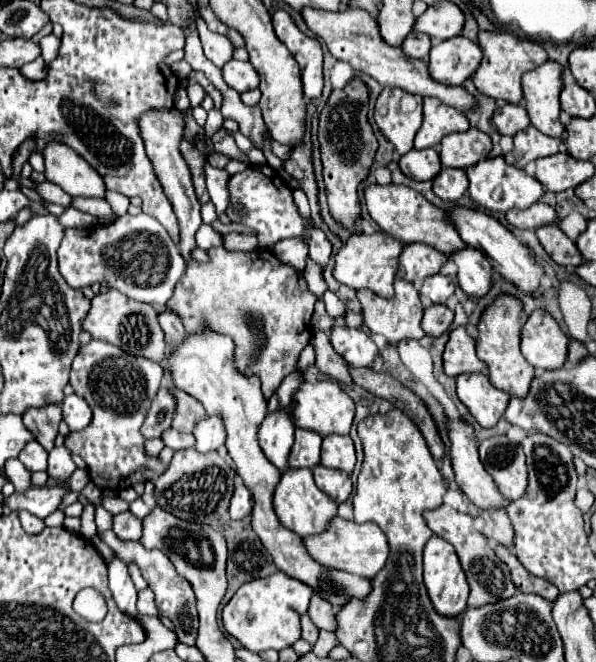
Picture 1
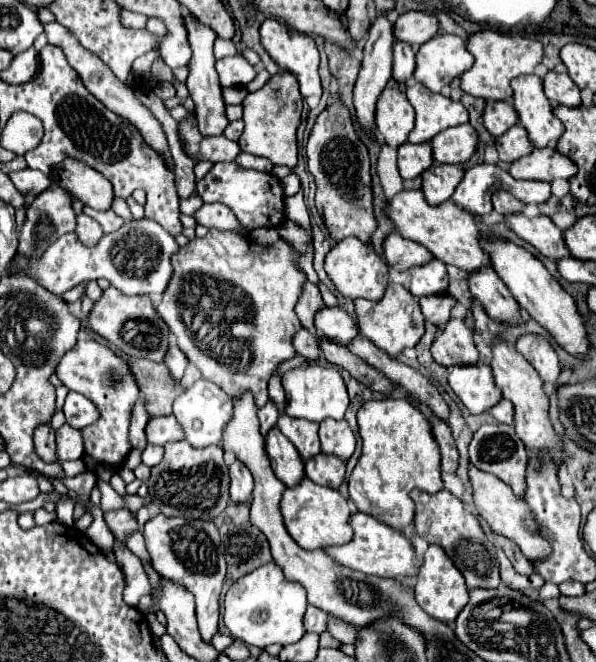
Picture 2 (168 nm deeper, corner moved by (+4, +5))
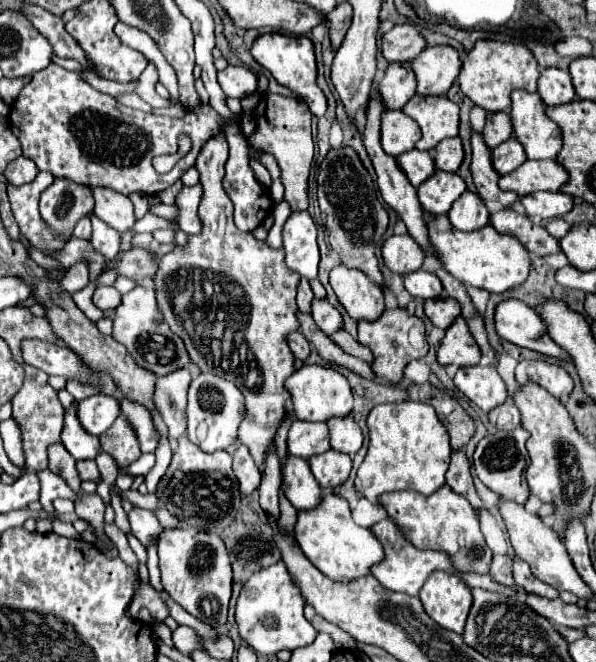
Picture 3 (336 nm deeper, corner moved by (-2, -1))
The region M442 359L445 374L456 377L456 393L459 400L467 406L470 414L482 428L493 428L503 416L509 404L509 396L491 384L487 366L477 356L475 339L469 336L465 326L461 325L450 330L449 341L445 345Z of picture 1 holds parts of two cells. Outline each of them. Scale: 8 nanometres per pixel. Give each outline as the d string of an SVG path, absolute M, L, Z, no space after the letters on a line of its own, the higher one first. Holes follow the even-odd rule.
M463 325L450 330L442 359L444 372L450 377L488 371L487 366L477 356L475 339L469 336Z
M468 373L456 377L456 393L482 428L493 428L509 404L509 396L495 388L488 373Z

